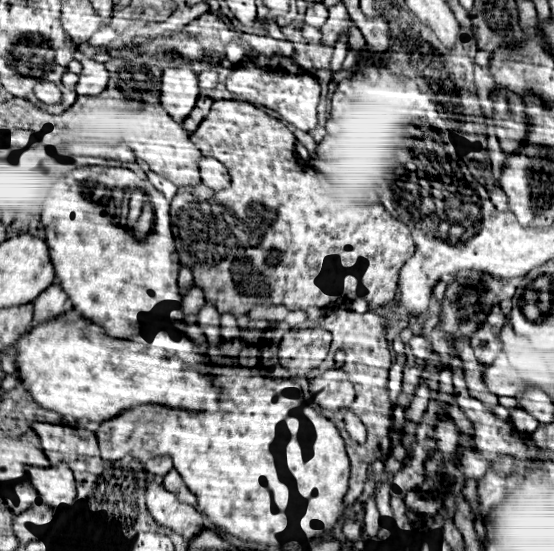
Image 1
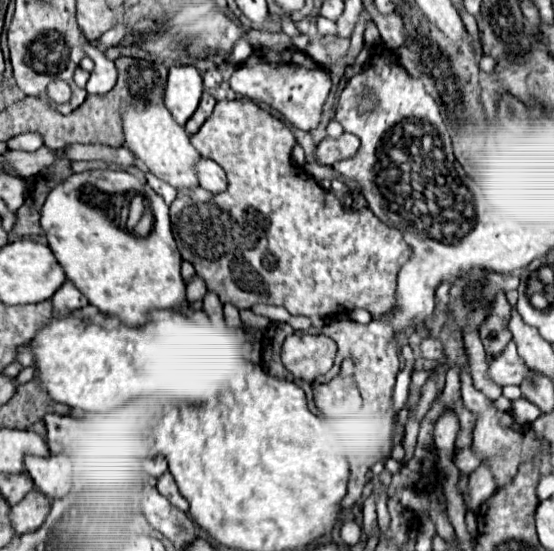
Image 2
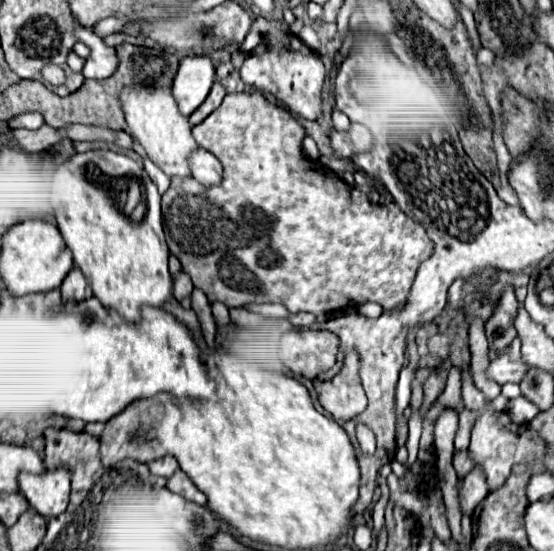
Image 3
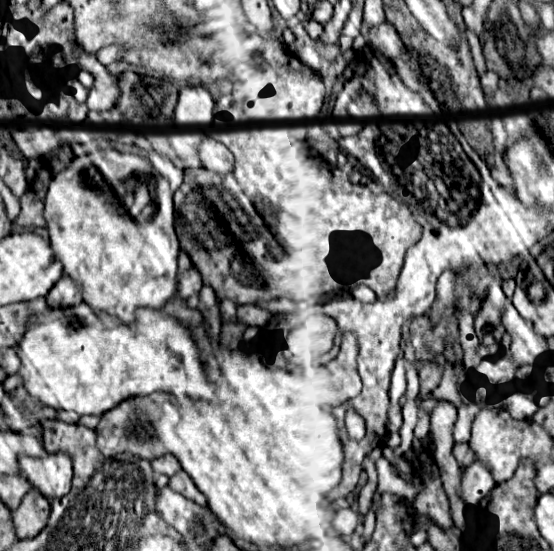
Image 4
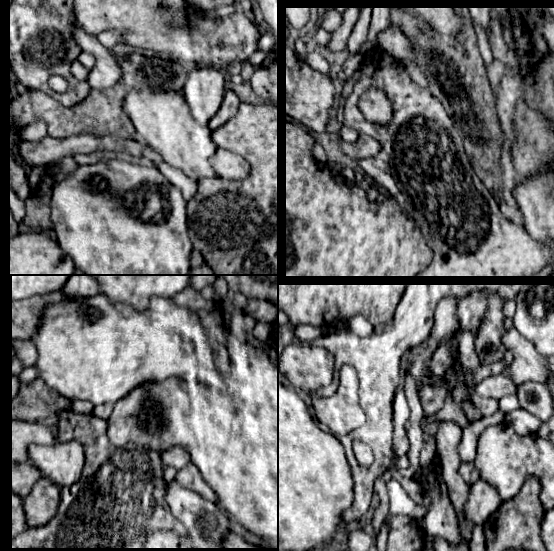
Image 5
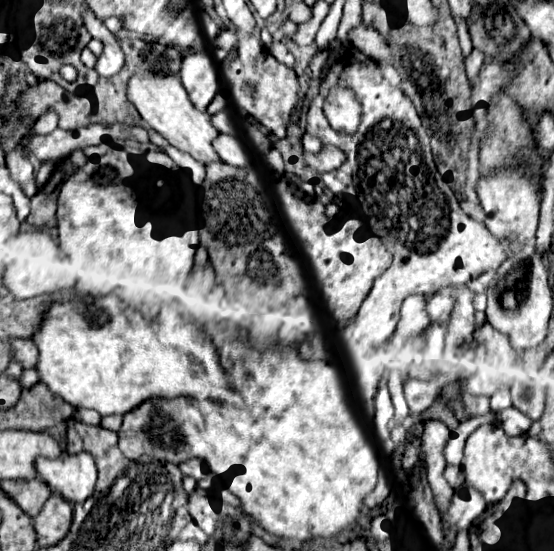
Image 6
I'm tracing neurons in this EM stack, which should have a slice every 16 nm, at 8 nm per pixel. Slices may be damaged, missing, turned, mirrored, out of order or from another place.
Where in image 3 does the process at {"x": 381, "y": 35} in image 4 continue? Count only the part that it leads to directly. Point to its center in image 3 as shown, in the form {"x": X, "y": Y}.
{"x": 378, "y": 15}

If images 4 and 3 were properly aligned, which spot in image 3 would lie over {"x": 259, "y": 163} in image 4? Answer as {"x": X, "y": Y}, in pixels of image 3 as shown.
{"x": 252, "y": 173}

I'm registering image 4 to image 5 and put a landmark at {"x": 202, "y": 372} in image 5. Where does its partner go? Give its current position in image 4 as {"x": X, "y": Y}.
{"x": 191, "y": 385}

